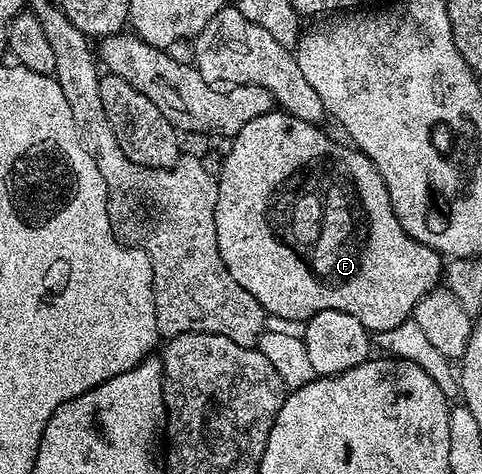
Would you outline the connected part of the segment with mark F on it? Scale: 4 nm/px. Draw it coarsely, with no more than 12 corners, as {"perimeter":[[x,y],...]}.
{"perimeter":[[283,110],[231,137],[217,246],[269,316],[394,330],[441,283],[378,166]]}

